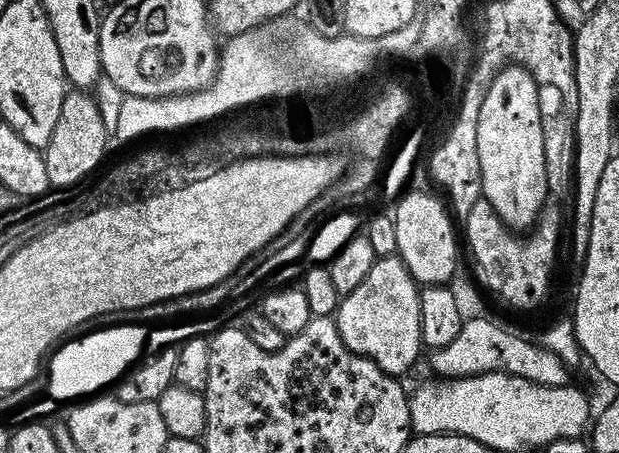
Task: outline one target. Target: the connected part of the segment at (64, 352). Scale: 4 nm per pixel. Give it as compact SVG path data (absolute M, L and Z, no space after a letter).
M109 325L104 328L97 329L94 333L79 338L78 341L66 340L52 354L53 362L51 362L52 357L48 362L48 365L50 364L49 393L55 400L72 402L74 399L81 399L86 395L96 394L98 391L104 390L101 389L104 385L112 386L138 360L136 357L140 355L141 348L145 345L146 326L117 327Z

